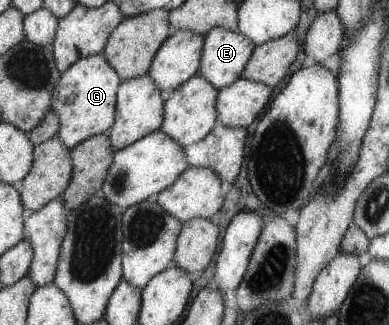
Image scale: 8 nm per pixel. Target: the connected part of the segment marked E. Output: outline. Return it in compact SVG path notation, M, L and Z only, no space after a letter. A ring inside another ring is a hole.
M225 28L212 29L204 38L199 74L212 81L218 90L233 85L243 77L258 45L241 32Z

